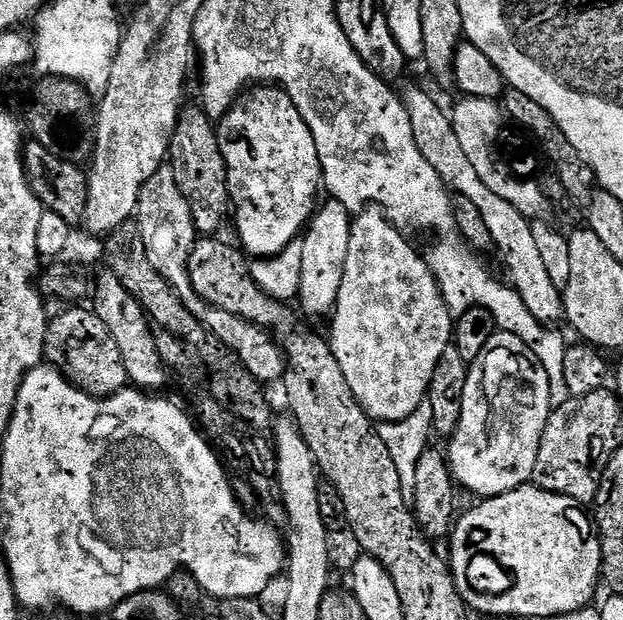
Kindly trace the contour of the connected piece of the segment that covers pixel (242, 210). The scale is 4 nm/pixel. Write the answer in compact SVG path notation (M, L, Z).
M251 86L240 95L231 108L218 121L217 131L221 154L227 167L227 195L233 205L233 220L239 231L238 243L251 258L278 255L294 240L300 239L317 208L315 195L321 192L323 167L317 154L317 142L301 118L289 94L278 86Z

